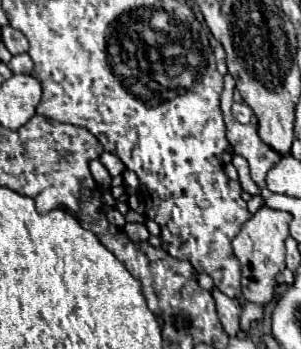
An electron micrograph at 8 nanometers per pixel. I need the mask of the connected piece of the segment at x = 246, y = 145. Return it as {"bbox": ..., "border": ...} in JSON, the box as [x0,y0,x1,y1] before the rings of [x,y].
{"bbox":[221,73,283,189],"border":[[[229,73],[223,76],[224,87],[221,95],[221,111],[227,127],[227,141],[233,147],[233,151],[249,161],[251,169],[251,179],[259,189],[265,189],[265,175],[269,169],[273,169],[283,157],[275,153],[271,147],[267,147],[259,135],[255,125],[245,125],[239,127],[239,123],[233,119],[231,107],[234,103],[233,94],[235,90],[235,80]]]}

